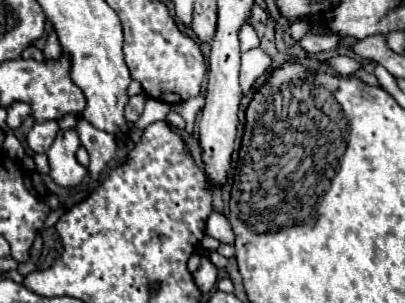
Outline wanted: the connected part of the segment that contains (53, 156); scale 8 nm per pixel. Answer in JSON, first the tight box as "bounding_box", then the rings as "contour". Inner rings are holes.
{"bounding_box":[48,128,86,186],"contour":[[[76,128],[58,130],[56,142],[48,150],[48,160],[52,166],[52,180],[58,186],[76,186],[86,176],[86,168],[76,162],[76,150],[80,148],[80,138]]]}

